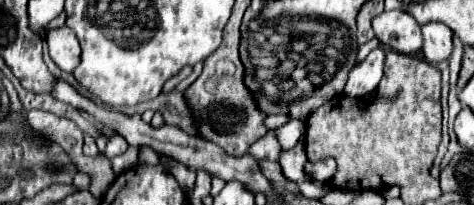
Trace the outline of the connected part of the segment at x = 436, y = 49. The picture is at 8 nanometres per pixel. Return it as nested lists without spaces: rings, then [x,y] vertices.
[[[426,23],[422,25],[422,35],[424,35],[422,53],[426,61],[440,63],[452,55],[454,33],[450,31],[450,27],[446,27],[444,23]]]

